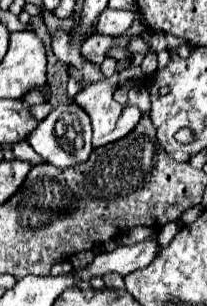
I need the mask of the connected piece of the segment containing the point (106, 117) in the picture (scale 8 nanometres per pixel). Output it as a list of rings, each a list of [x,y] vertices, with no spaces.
[[[99,81],[99,83],[91,83],[87,85],[81,93],[77,93],[75,103],[91,117],[93,123],[93,147],[103,147],[109,143],[115,143],[119,139],[123,139],[127,133],[131,133],[131,129],[135,129],[137,121],[141,119],[141,111],[139,107],[131,107],[131,105],[121,105],[113,99],[113,91],[117,89],[115,81]]]

